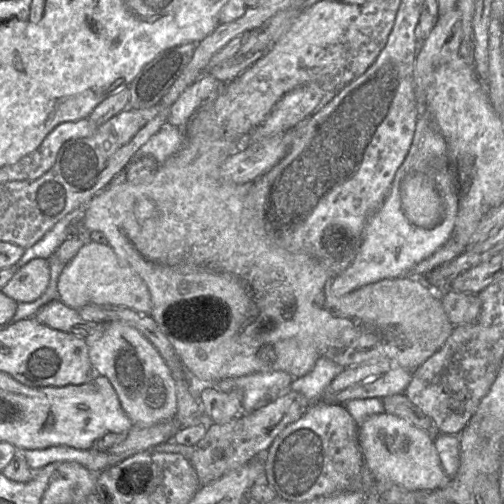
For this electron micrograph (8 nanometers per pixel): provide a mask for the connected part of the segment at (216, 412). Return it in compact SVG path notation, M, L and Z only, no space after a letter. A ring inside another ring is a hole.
M205 388L200 391L199 403L212 423L225 424L241 414L241 398L236 392Z

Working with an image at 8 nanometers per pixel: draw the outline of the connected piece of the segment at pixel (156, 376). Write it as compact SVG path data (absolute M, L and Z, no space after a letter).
M112 321L106 323L103 331L96 331L84 339L94 373L110 381L133 426L148 427L176 418L176 388L171 371L158 351L137 329Z

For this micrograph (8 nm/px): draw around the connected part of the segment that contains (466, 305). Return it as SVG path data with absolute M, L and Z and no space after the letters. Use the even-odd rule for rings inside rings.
M450 290L443 294L441 302L454 326L473 323L480 314L481 302L478 294Z

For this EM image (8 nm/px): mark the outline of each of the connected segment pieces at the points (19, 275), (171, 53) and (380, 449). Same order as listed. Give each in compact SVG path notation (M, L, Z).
M37 258L20 267L1 291L17 303L30 303L45 292L49 281L48 260Z
M196 45L171 47L145 65L128 86L129 108L147 109L158 104L190 62Z
M386 413L371 415L357 426L363 462L375 482L392 483L409 491L417 491L441 488L451 481L452 477L441 466L434 438L425 431Z

